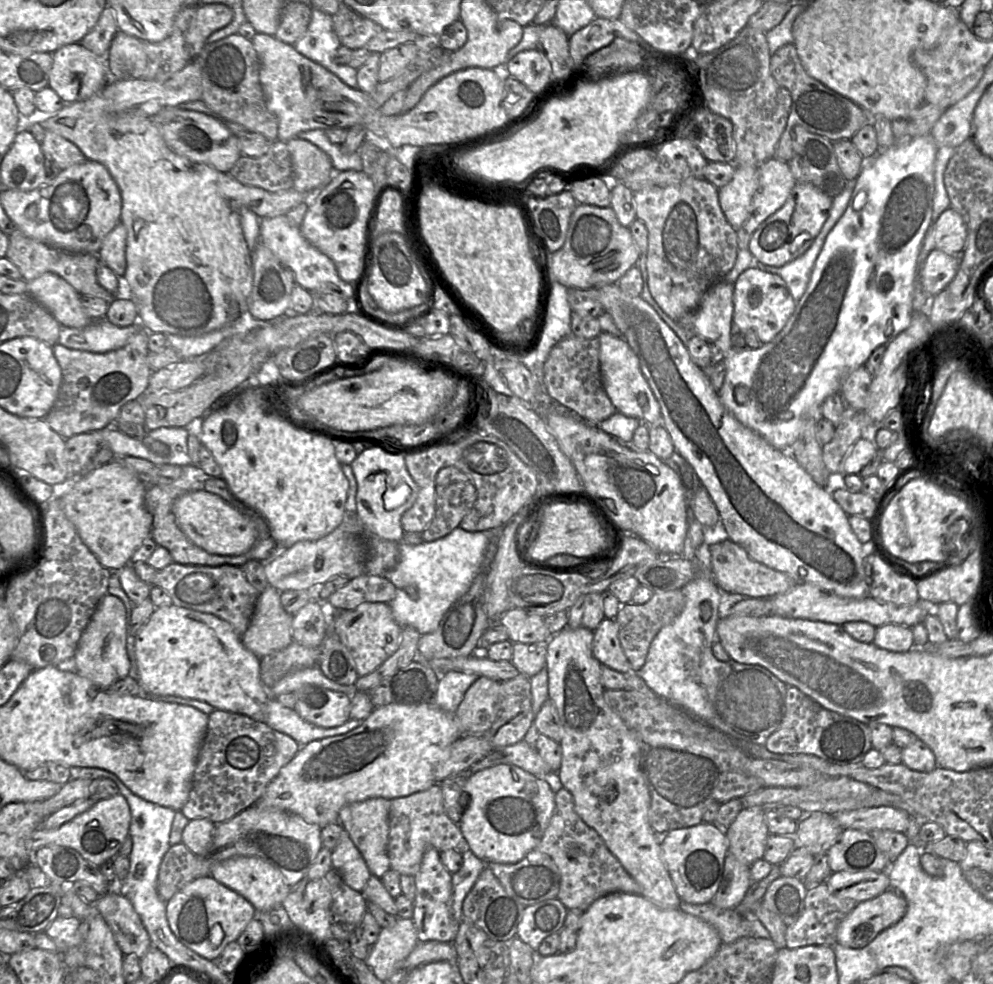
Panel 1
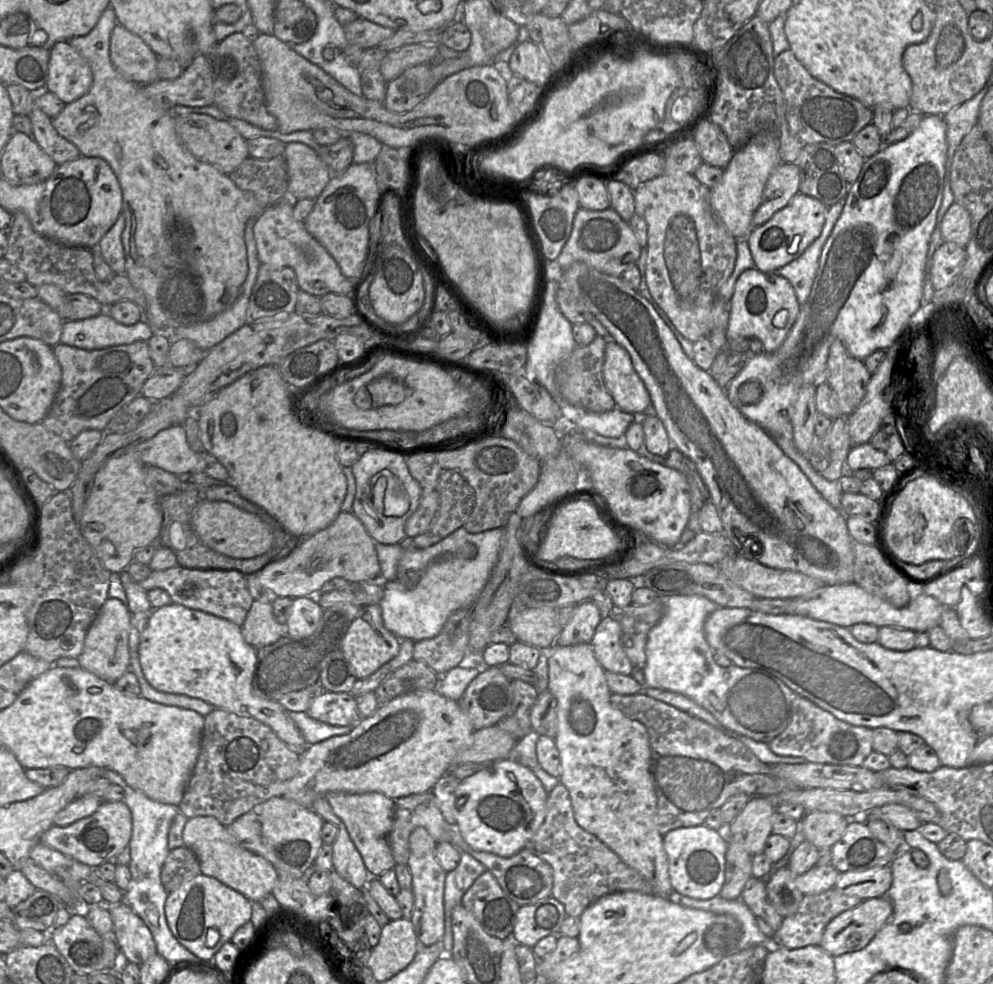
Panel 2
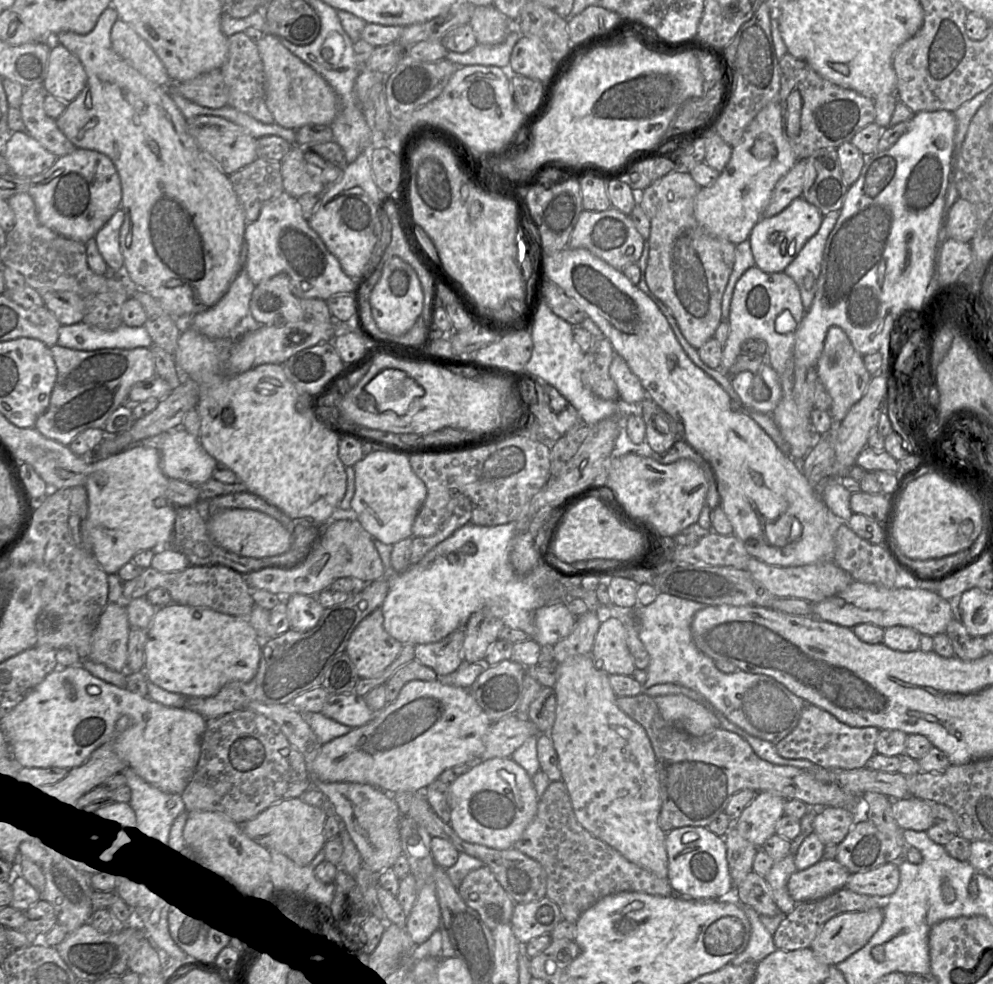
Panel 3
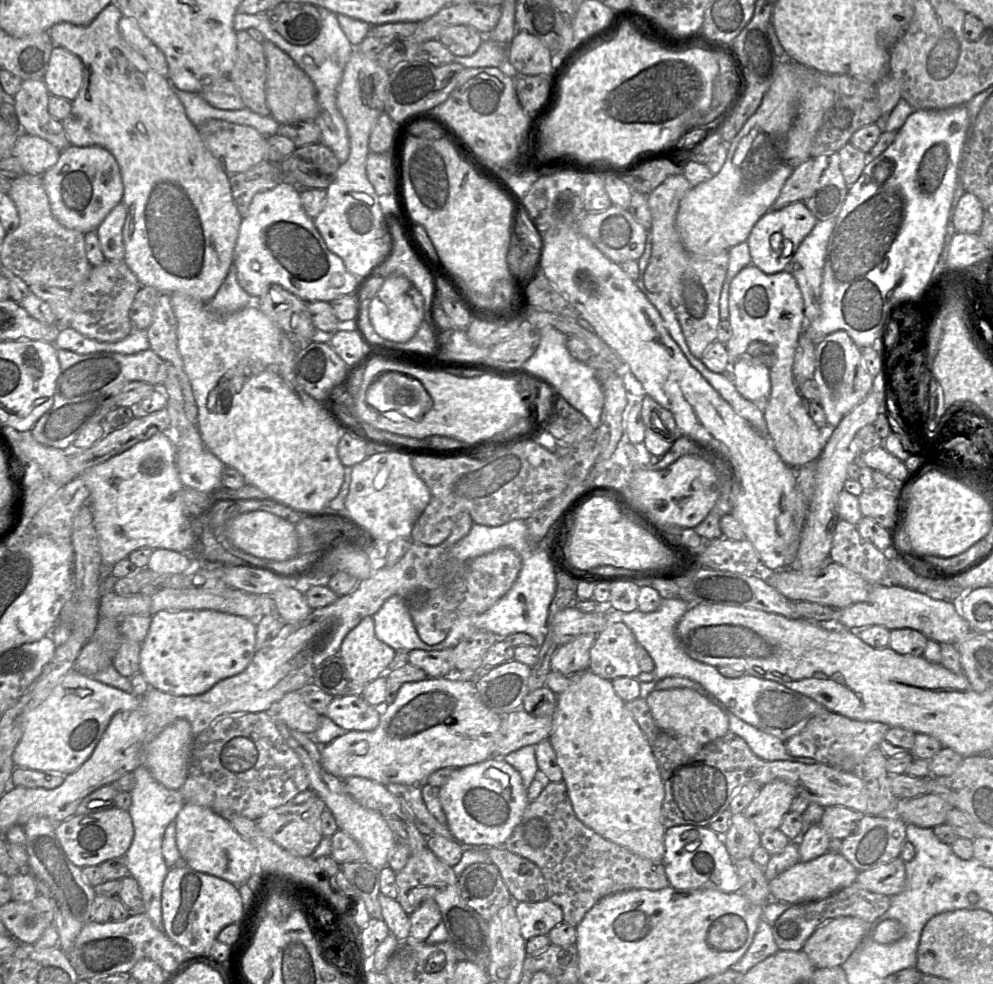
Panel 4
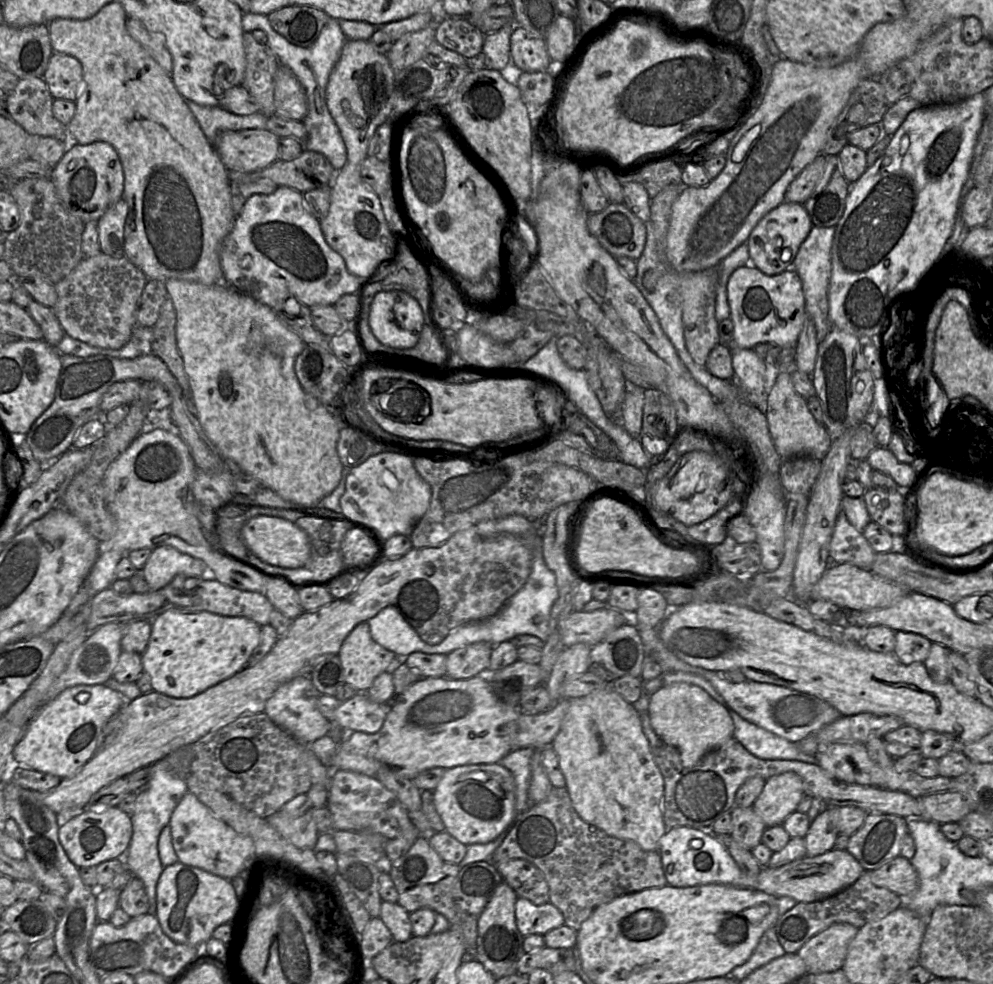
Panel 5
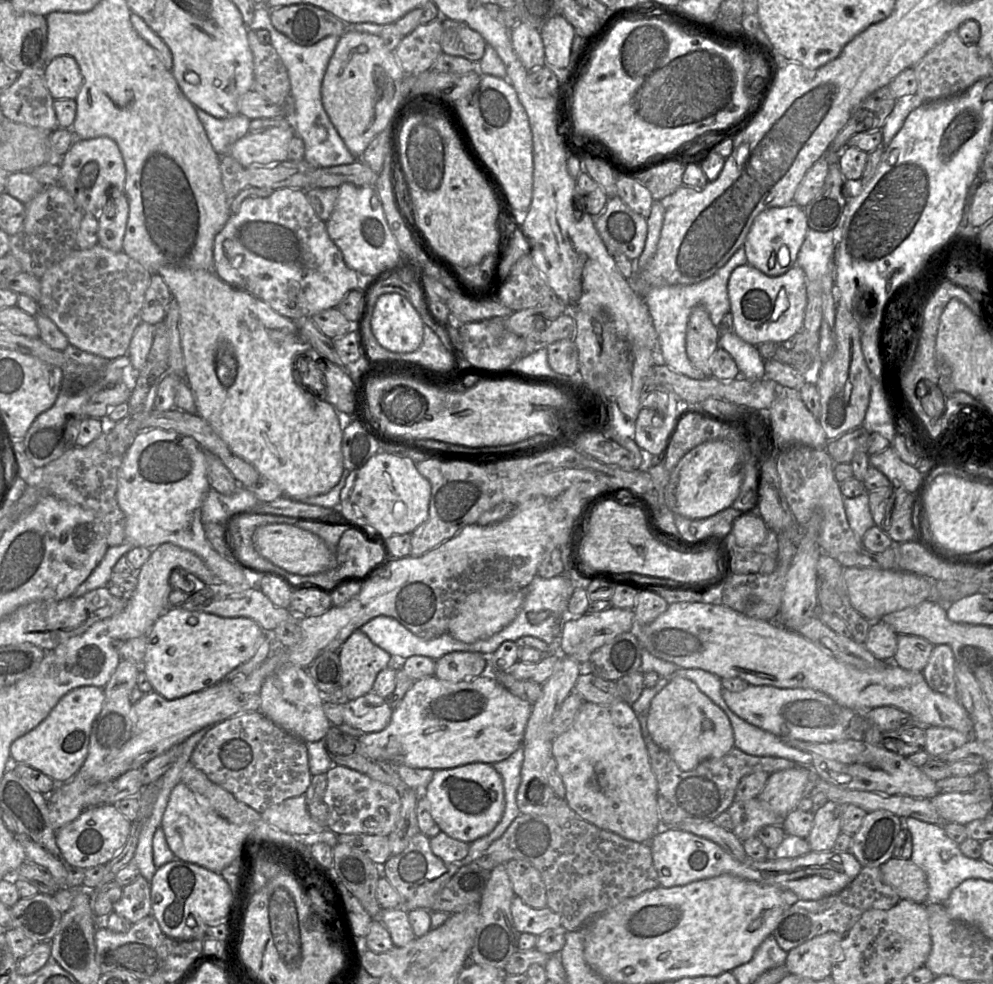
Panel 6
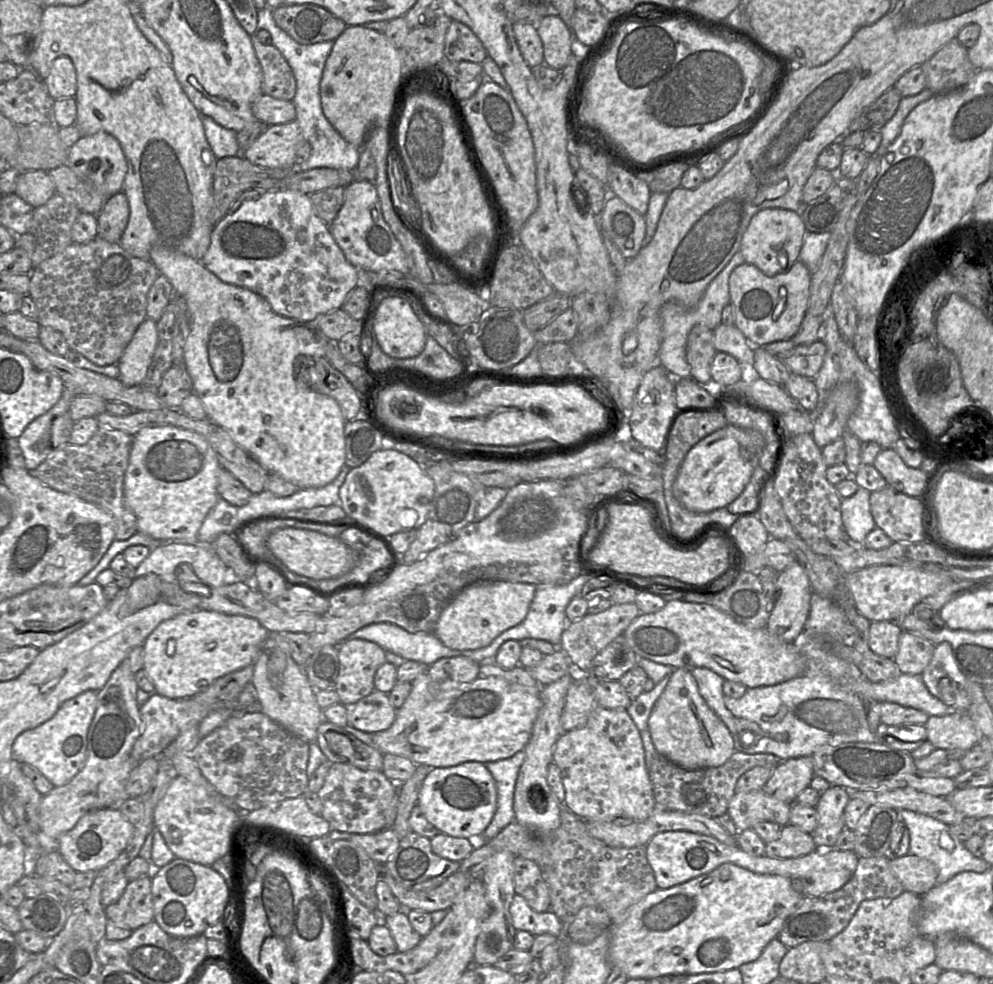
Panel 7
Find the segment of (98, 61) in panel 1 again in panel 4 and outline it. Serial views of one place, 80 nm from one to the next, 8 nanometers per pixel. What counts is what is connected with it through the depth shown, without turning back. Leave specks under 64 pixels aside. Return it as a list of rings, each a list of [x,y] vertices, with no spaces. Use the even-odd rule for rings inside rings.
[[[54,46],[42,79],[50,95],[73,101],[84,81],[84,65],[67,49]]]

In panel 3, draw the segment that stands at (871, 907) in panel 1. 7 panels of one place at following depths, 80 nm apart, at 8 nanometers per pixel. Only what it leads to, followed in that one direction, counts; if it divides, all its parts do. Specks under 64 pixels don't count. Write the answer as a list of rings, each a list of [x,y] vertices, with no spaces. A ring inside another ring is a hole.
[[[881,907],[839,914],[822,926],[809,948],[819,961],[835,966],[865,946],[883,918]]]

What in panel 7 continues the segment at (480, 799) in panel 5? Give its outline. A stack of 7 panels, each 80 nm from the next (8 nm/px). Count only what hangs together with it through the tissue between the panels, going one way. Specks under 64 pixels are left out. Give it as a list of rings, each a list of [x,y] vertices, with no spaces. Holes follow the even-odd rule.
[[[476,761],[447,768],[432,768],[423,781],[417,806],[439,833],[474,841],[483,835],[495,814],[495,780],[486,766]]]

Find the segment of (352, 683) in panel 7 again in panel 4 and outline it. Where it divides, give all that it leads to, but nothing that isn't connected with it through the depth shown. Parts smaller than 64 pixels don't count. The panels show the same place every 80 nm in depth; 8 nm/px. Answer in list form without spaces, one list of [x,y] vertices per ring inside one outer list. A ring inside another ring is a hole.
[[[368,616],[346,635],[338,655],[345,663],[350,681],[367,685],[388,671],[389,665],[396,656],[396,650],[376,637],[374,619]]]

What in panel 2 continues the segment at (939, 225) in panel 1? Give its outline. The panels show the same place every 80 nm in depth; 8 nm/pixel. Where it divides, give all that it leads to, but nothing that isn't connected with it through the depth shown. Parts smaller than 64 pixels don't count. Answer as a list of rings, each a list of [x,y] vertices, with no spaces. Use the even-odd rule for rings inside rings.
[[[954,202],[942,219],[941,234],[944,242],[965,247],[971,235],[971,216],[967,209]]]

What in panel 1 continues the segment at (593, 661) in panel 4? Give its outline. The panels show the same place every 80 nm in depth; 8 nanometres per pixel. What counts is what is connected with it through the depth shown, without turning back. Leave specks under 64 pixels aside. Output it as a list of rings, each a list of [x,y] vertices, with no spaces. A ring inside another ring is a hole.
[[[604,618],[594,631],[593,656],[604,666],[622,674],[632,671],[620,644],[615,619]]]

